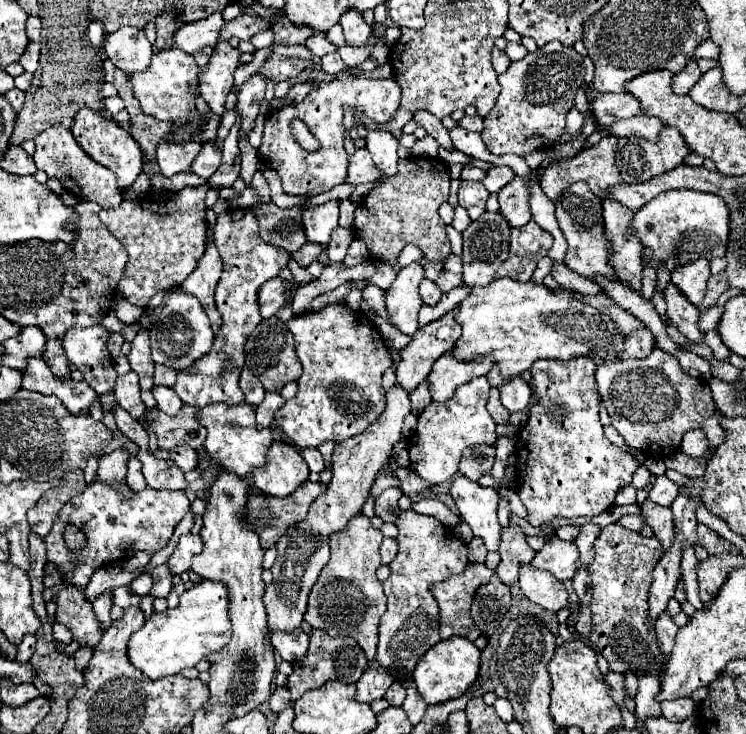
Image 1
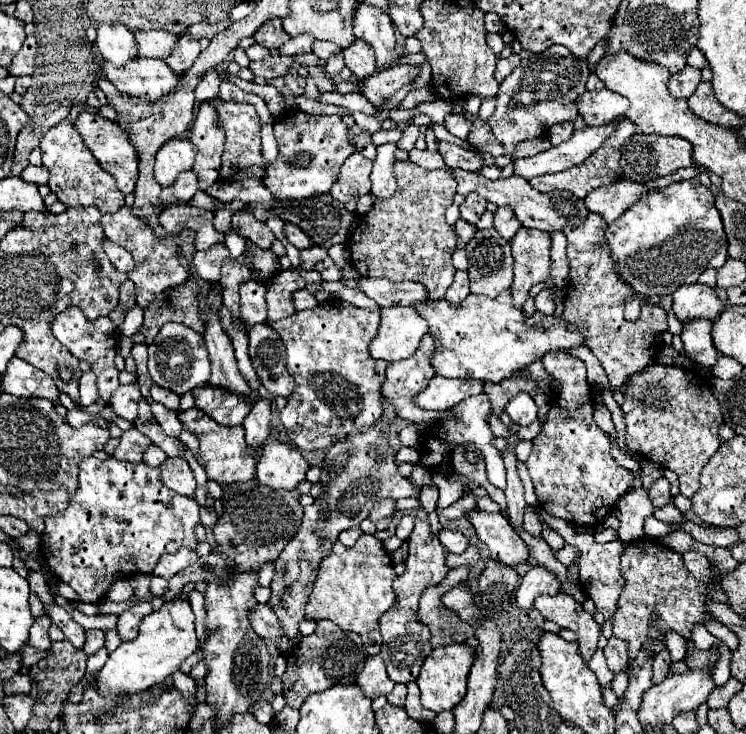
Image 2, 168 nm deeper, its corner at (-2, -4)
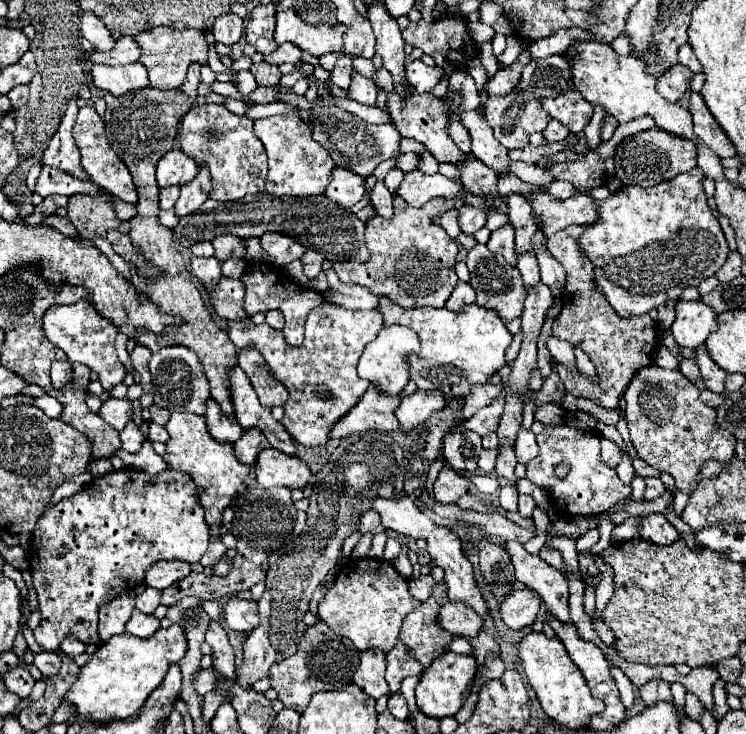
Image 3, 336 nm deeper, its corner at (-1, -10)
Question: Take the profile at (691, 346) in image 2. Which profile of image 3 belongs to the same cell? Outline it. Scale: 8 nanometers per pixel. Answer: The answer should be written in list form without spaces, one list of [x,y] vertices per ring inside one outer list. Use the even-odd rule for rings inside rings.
[[[701,344],[701,346],[695,348],[693,360],[697,362],[697,366],[699,366],[699,370],[701,370],[701,376],[703,376],[705,384],[707,384],[707,388],[713,390],[713,392],[725,392],[723,384],[725,384],[725,374],[727,374],[727,372],[721,370],[721,368],[711,360],[711,356],[709,356],[707,350],[705,350],[705,344]]]

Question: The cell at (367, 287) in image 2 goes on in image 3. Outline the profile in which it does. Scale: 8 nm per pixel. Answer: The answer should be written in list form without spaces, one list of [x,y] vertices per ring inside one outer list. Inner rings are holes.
[[[333,270],[327,272],[329,288],[331,288],[331,304],[341,304],[351,310],[371,310],[379,306],[379,296],[373,296],[371,290],[359,284],[343,284]]]

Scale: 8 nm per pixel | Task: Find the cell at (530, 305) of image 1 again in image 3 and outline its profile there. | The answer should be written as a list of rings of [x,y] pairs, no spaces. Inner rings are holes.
[[[389,298],[379,300],[379,312],[383,314],[383,326],[389,324],[403,324],[413,328],[419,334],[421,340],[421,350],[417,356],[411,356],[411,380],[417,384],[421,390],[441,390],[447,398],[455,396],[467,396],[471,392],[473,384],[485,384],[493,374],[497,374],[501,368],[507,366],[505,352],[511,344],[511,332],[507,330],[505,322],[495,310],[489,308],[479,308],[477,304],[467,304],[459,312],[451,312],[447,308],[433,308],[433,306],[421,306],[421,308],[401,308],[397,304],[391,304]]]

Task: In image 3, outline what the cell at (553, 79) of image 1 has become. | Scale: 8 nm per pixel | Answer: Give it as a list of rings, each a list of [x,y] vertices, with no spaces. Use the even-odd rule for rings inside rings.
[[[557,54],[557,56],[547,56],[543,60],[531,60],[523,68],[523,74],[515,90],[511,90],[507,96],[489,98],[485,102],[485,116],[489,126],[493,128],[495,138],[509,150],[525,148],[529,144],[529,136],[533,132],[543,132],[551,122],[551,116],[541,106],[541,98],[553,98],[567,90],[575,90],[575,84],[573,84],[573,68],[565,56]]]

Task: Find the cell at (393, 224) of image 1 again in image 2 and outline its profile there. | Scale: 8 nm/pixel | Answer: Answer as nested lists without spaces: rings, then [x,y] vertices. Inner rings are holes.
[[[410,160],[396,162],[396,194],[386,200],[376,200],[372,208],[360,216],[360,230],[354,230],[348,240],[350,260],[360,276],[388,278],[392,282],[420,282],[430,300],[442,300],[454,278],[452,254],[458,246],[454,226],[446,222],[446,208],[456,194],[456,182],[448,168],[424,170]]]

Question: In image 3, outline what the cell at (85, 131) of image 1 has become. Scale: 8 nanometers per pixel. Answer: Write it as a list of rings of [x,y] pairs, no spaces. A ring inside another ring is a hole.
[[[83,106],[79,110],[79,116],[77,116],[77,122],[73,126],[73,136],[75,136],[75,142],[81,150],[81,166],[83,170],[101,186],[105,188],[111,196],[123,200],[123,202],[131,202],[135,204],[137,202],[137,192],[135,192],[135,186],[133,186],[133,178],[131,178],[131,172],[129,168],[125,166],[125,162],[115,154],[115,150],[111,148],[107,136],[105,136],[105,124],[103,120],[99,118],[99,114],[95,112],[93,106]]]

